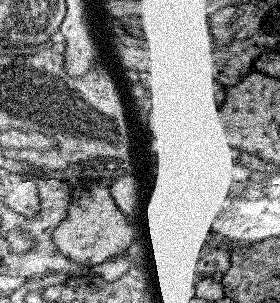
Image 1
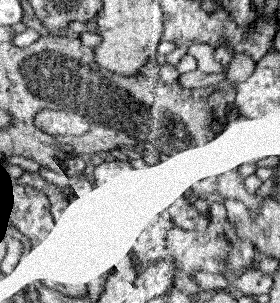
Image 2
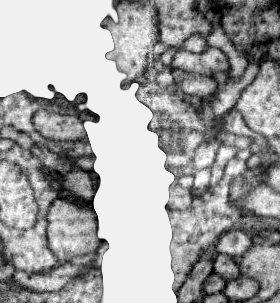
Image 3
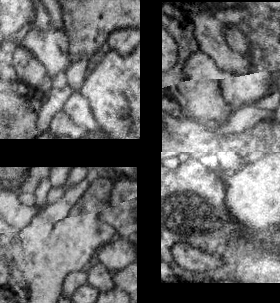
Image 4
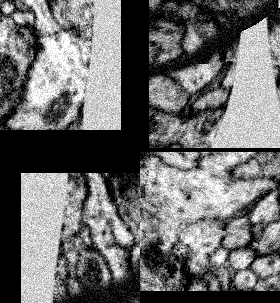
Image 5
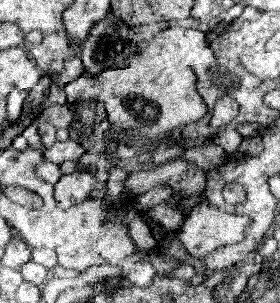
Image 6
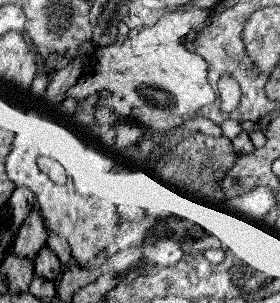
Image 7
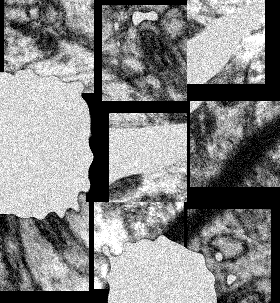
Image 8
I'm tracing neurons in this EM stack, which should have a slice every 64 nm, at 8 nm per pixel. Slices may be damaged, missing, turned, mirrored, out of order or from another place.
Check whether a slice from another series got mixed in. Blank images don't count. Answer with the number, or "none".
none

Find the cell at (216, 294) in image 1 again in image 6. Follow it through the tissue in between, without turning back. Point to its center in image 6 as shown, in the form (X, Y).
(15, 252)

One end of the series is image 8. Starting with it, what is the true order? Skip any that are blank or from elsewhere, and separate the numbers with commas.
8, 7, 6, 5, 4, 3, 2, 1

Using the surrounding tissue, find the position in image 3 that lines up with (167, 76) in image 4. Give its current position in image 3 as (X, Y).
(21, 223)

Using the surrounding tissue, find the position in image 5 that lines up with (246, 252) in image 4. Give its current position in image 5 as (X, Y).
(49, 121)

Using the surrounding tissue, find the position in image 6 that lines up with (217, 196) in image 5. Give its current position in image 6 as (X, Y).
(44, 226)

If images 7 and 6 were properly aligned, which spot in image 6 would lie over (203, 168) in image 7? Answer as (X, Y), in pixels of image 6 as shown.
(199, 178)

